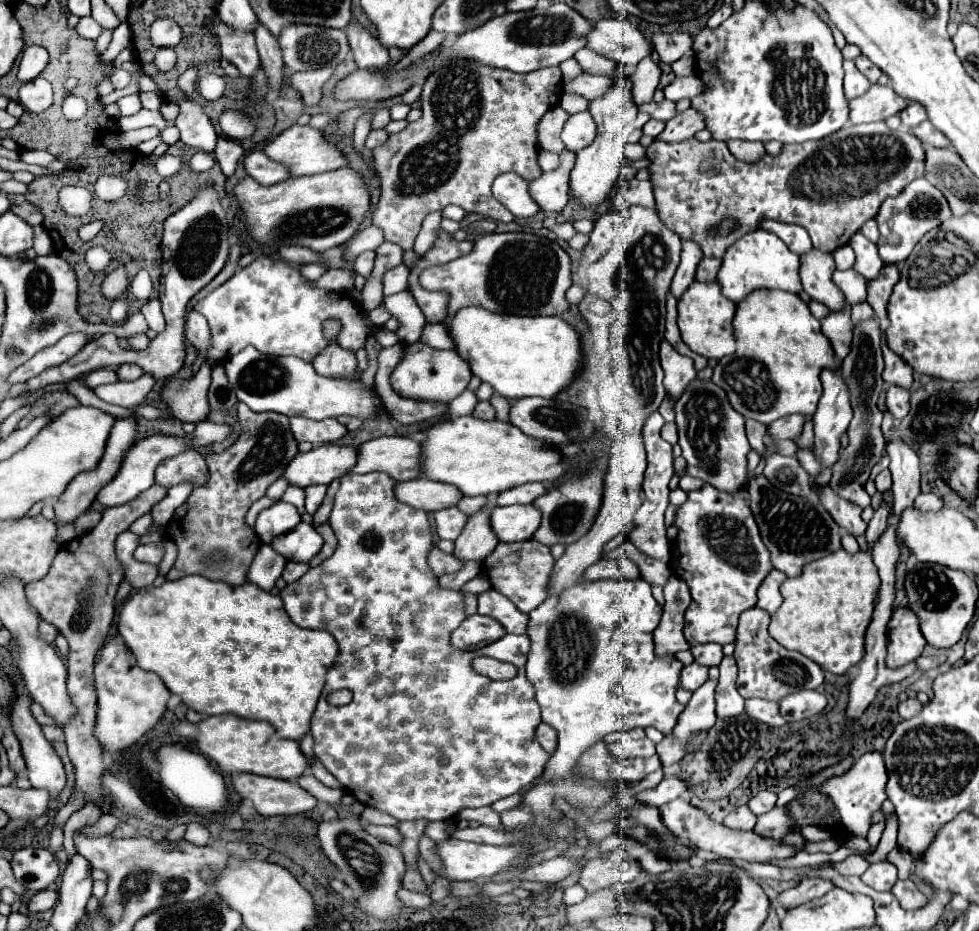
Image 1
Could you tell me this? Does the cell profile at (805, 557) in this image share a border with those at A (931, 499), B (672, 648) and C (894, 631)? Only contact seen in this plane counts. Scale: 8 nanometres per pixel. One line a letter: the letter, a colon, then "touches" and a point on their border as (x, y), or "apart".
A: apart
B: apart
C: apart

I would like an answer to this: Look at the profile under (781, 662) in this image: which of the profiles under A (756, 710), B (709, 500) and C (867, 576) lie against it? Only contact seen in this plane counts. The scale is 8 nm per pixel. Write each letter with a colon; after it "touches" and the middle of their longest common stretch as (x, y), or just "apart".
A: touches (762, 698)
B: touches (738, 621)
C: touches (792, 649)

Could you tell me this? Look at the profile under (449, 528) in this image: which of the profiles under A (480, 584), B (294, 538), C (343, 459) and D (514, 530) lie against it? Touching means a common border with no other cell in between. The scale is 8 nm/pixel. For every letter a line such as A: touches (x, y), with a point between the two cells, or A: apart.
A: apart
B: apart
C: apart
D: apart

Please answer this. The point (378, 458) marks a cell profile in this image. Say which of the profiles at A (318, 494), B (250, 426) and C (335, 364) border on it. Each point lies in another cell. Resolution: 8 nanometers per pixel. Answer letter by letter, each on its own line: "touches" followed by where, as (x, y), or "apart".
A: apart
B: apart
C: apart

